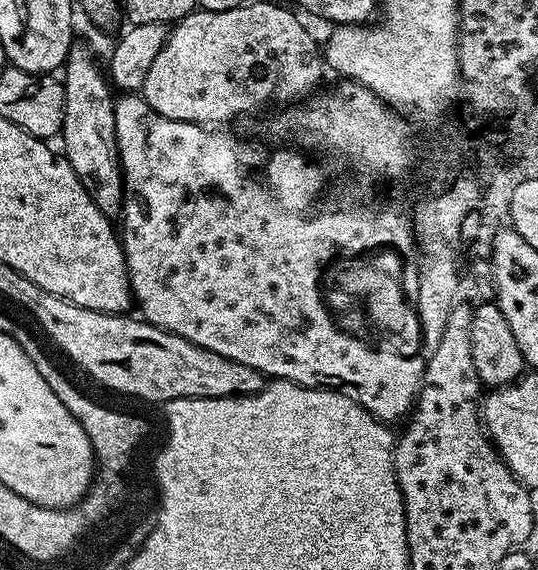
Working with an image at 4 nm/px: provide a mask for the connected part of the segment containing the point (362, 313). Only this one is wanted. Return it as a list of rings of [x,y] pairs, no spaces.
[[[374,243],[374,247],[362,247],[362,251],[334,251],[334,255],[318,267],[318,303],[322,303],[326,319],[334,323],[334,331],[342,331],[346,339],[353,338],[354,343],[362,343],[362,347],[370,347],[370,350],[383,348],[406,353],[413,359],[419,358],[421,325],[411,300],[406,300],[406,291],[402,288],[402,267],[398,264],[406,258],[402,247],[394,247],[394,243]]]

